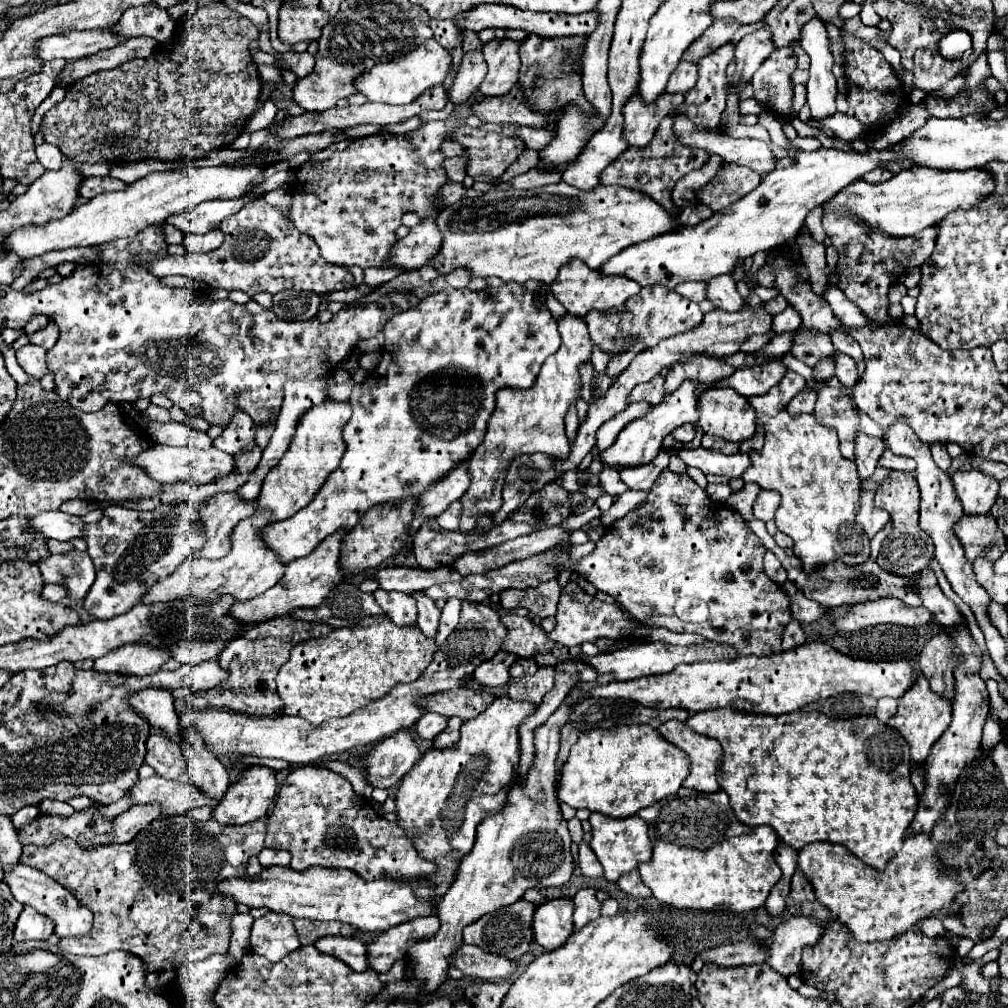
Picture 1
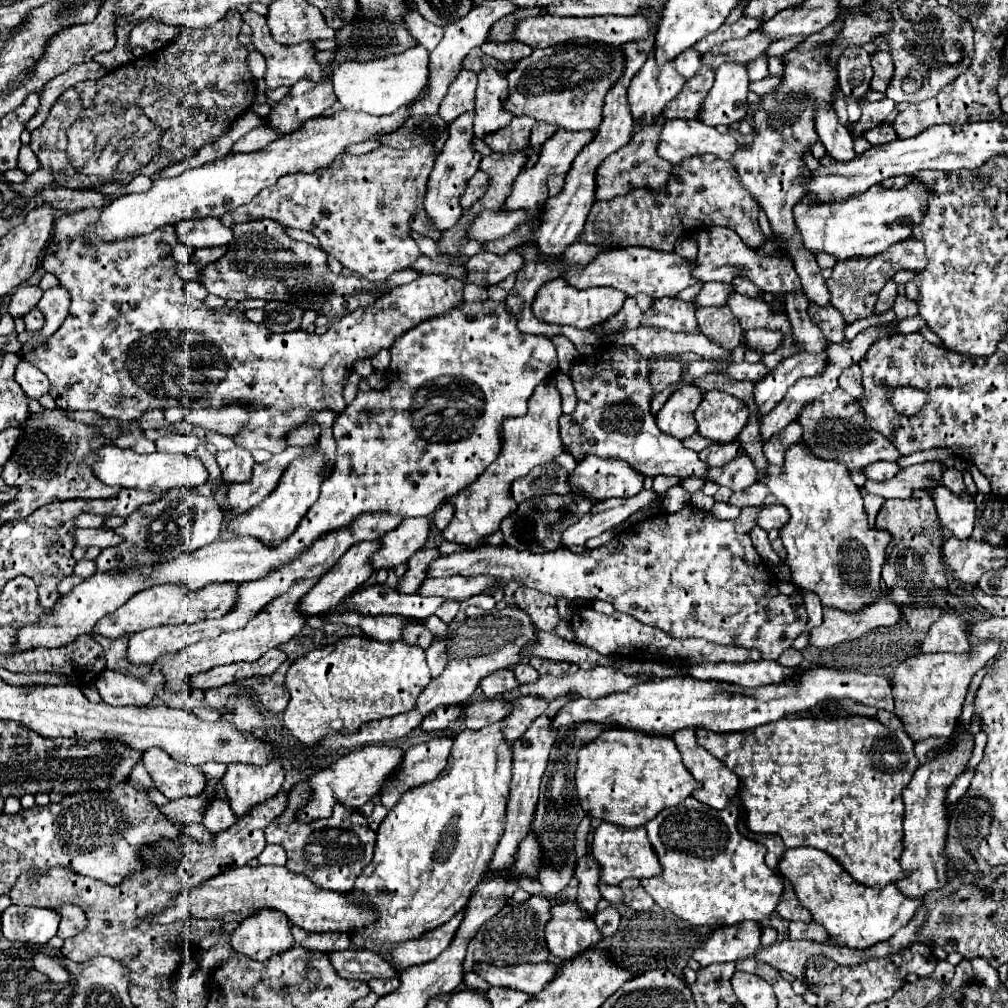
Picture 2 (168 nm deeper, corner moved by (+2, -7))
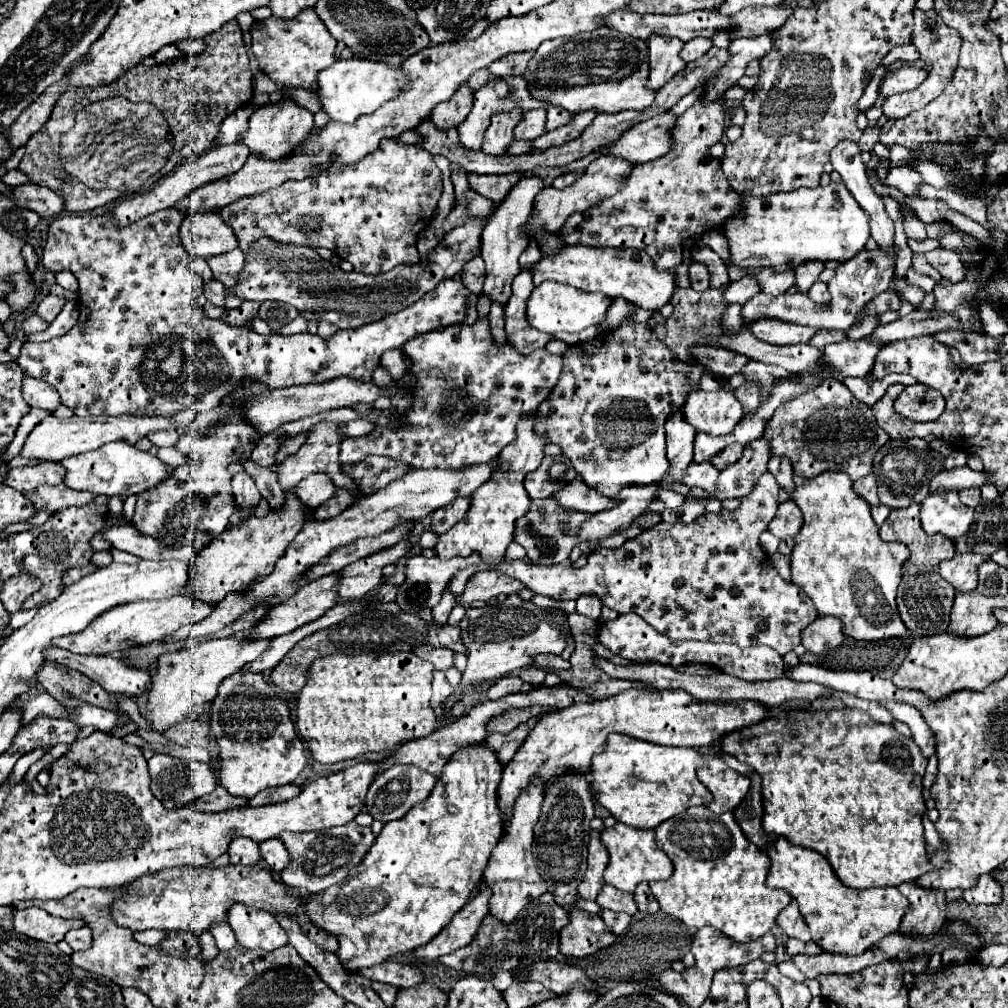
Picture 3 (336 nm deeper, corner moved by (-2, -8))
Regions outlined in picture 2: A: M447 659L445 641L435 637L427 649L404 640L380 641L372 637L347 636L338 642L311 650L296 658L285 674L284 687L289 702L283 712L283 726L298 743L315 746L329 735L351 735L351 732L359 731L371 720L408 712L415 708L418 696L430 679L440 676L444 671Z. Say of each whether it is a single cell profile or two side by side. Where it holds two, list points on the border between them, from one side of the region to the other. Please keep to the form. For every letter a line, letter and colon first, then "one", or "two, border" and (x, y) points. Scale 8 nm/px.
A: two, border (425, 649), (426, 663), (432, 677)

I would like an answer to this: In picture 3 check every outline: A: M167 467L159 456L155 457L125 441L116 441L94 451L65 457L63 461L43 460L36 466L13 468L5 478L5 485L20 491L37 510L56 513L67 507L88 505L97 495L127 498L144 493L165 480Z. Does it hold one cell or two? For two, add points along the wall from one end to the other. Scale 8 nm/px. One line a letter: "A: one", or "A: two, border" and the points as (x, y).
A: two, border (59, 462), (65, 471), (63, 481), (68, 486), (76, 490), (87, 490), (97, 494)

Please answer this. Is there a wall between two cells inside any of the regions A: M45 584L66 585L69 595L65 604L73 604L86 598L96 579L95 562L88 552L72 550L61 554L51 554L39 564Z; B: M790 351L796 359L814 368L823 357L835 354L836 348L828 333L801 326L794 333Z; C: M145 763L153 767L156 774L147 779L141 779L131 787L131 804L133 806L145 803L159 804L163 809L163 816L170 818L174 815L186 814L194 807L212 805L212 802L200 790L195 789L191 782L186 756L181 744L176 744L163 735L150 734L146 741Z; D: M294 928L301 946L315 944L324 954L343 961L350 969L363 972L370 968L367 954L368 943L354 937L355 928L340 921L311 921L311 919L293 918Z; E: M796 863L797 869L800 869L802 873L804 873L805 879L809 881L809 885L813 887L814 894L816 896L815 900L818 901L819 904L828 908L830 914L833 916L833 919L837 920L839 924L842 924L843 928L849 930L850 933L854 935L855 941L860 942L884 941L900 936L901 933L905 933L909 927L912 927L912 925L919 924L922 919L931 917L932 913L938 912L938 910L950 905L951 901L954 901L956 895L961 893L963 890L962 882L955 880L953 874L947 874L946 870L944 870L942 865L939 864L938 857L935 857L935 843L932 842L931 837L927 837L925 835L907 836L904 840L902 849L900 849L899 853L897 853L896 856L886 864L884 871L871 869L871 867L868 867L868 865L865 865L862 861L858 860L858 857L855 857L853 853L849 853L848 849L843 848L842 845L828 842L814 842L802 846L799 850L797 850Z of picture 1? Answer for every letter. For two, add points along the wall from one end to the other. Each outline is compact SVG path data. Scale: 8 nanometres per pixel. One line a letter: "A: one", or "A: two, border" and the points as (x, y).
A: one
B: one
C: two, border (156, 774), (178, 780), (181, 783), (191, 782)
D: two, border (353, 936), (327, 935), (314, 943)
E: one

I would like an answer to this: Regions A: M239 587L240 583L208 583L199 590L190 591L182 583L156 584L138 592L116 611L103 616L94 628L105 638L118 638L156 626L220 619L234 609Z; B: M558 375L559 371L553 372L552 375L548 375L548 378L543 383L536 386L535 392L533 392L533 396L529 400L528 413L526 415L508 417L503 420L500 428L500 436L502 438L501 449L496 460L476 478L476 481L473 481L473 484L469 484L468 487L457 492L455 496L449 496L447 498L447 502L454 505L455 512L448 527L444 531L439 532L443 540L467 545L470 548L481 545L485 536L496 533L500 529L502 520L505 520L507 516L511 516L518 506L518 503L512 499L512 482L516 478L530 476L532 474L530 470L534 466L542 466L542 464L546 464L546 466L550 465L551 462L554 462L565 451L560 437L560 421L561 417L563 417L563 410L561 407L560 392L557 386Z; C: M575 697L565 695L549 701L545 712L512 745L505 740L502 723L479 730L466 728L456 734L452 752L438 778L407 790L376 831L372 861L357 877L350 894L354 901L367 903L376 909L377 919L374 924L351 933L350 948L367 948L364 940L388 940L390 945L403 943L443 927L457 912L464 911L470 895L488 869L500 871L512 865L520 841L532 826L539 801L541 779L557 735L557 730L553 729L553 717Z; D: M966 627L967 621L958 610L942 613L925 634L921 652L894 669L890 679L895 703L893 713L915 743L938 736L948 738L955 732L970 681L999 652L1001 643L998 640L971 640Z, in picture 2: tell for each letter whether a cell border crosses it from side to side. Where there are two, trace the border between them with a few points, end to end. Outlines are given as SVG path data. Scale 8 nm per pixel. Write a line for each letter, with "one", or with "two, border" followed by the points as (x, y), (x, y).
A: one
B: one
C: two, border (511, 745), (511, 777), (504, 811), (504, 828), (495, 846), (487, 866), (488, 868)
D: two, border (972, 640), (970, 647), (965, 652), (921, 652)

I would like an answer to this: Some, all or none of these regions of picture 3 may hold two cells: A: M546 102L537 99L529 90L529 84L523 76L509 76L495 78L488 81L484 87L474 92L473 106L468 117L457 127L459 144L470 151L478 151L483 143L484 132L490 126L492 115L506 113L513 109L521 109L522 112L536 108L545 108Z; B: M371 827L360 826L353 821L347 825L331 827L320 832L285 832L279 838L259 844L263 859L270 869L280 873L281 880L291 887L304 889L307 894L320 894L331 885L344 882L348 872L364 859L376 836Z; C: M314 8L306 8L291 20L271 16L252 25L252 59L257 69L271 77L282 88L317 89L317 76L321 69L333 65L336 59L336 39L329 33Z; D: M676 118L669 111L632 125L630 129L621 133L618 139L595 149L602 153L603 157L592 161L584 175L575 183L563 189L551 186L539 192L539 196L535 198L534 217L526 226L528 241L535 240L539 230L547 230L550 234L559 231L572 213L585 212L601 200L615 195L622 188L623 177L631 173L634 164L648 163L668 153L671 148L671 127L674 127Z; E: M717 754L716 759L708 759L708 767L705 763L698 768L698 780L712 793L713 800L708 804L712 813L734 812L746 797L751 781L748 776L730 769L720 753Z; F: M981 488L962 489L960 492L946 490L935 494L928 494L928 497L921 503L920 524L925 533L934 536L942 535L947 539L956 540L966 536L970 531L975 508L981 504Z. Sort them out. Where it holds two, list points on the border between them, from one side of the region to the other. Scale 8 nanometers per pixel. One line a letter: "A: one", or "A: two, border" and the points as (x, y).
A: one
B: two, border (279, 837), (289, 856), (289, 861), (280, 873)
C: one
D: two, border (603, 156), (616, 156), (633, 164)
E: one
F: two, border (959, 492), (959, 500), (963, 504), (974, 508)

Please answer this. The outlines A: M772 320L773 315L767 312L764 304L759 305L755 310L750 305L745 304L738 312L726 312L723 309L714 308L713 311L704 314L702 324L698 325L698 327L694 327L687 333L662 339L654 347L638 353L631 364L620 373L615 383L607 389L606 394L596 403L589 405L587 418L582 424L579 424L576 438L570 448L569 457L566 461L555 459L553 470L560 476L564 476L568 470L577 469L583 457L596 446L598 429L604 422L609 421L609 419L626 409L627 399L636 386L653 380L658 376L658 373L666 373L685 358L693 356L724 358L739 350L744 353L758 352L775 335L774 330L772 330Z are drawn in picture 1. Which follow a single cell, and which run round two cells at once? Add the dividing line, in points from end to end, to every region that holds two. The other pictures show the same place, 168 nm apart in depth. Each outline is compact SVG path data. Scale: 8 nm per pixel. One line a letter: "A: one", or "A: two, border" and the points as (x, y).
A: two, border (771, 330), (762, 334), (752, 333), (739, 346), (739, 349)

